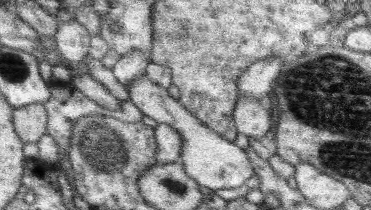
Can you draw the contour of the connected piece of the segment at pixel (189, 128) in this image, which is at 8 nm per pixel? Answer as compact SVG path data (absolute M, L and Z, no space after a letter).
M147 75L135 79L128 89L129 98L135 107L147 117L151 117L158 124L167 123L171 125L175 131L179 131L183 148L181 148L181 158L179 163L183 165L185 173L195 179L201 187L207 187L214 192L218 189L228 189L229 191L235 187L241 187L252 175L253 165L248 158L247 152L237 146L235 142L225 139L215 130L209 128L207 124L203 124L195 114L185 109L181 102L175 100L166 89L161 85L153 83L151 79L147 79Z

